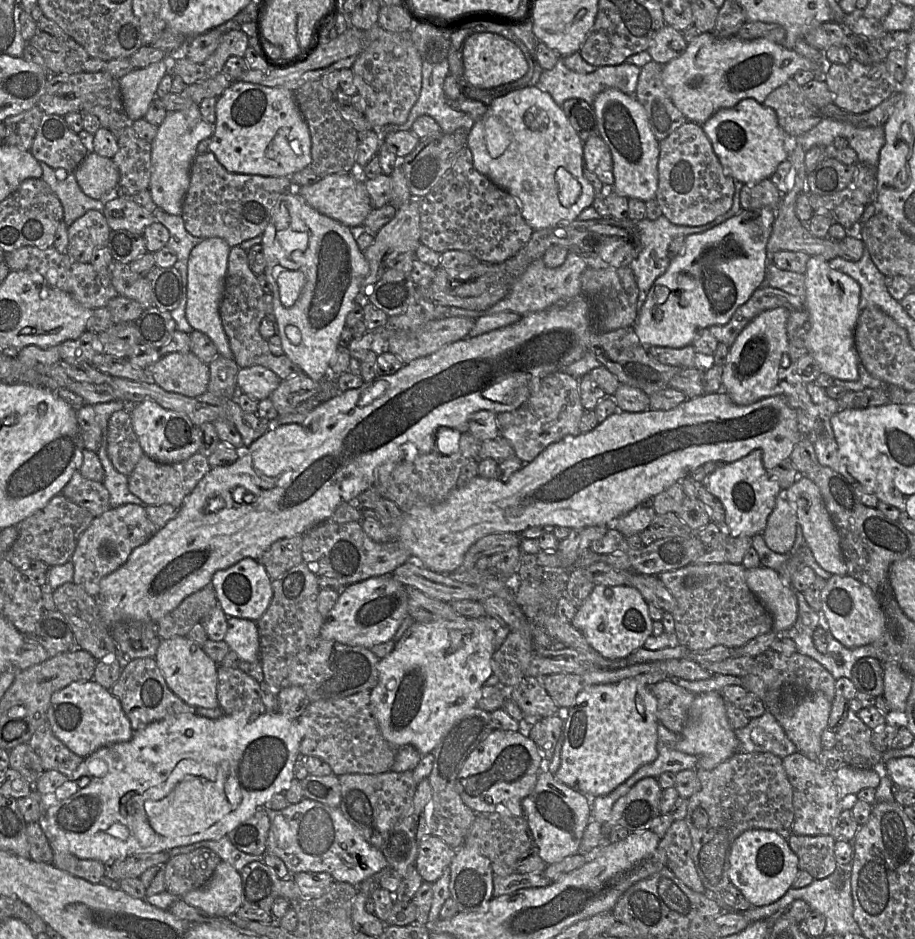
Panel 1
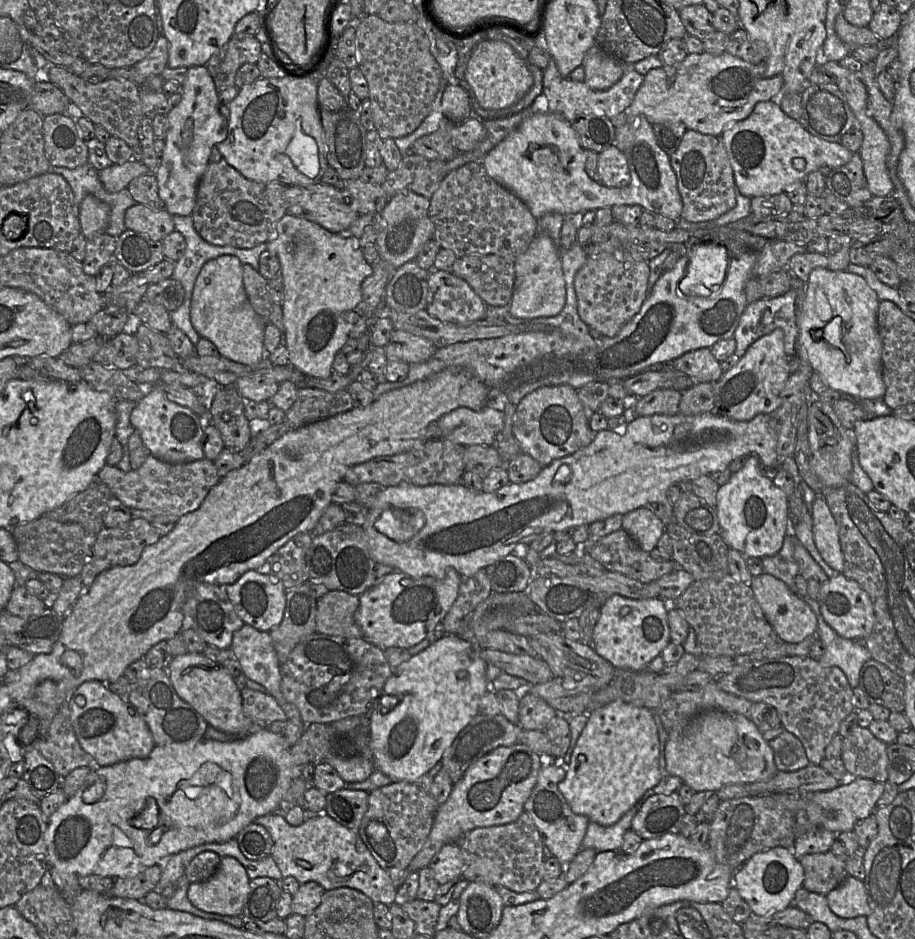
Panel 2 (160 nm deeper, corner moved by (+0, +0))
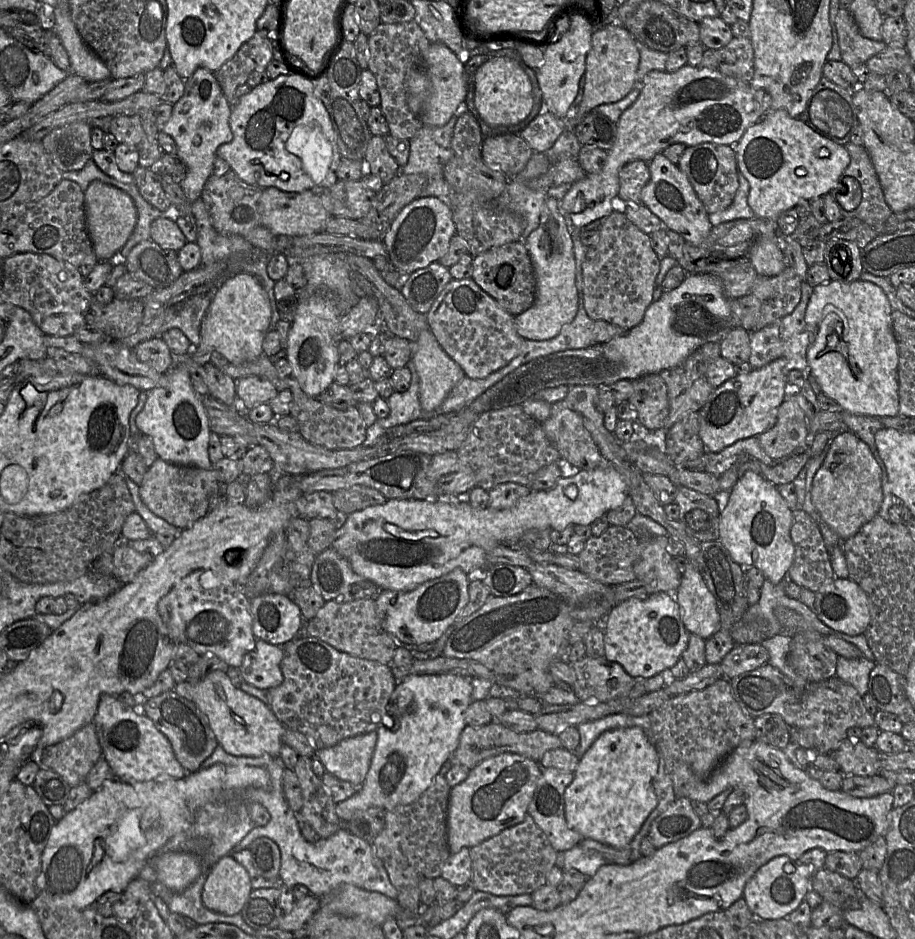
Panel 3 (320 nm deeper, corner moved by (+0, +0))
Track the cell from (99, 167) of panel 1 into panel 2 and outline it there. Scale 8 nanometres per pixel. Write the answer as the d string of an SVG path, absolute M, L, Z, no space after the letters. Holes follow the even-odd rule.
M133 153L132 160L124 164L112 164L98 172L104 188L110 193L119 192L128 187L130 182L142 175L153 173L139 161L139 155Z

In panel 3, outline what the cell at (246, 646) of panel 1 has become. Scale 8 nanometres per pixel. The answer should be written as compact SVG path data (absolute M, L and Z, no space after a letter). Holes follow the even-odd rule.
M257 639L255 648L245 654L240 666L243 680L260 689L280 685L283 681L282 658L282 647Z

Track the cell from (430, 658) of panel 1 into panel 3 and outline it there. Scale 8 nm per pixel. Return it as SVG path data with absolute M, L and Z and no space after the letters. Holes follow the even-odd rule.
M456 674L411 675L399 683L396 682L387 704L389 717L384 716L383 723L376 730L377 743L366 779L361 787L356 787L357 793L336 805L336 813L343 822L370 807L388 810L397 805L410 804L425 792L460 742L466 726L465 714L473 701L471 679Z

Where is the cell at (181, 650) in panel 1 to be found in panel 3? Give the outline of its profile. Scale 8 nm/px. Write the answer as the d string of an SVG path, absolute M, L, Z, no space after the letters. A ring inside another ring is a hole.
M215 670L198 681L176 683L175 691L194 702L206 715L218 743L227 753L243 757L279 757L285 727L267 704L235 687L226 672Z

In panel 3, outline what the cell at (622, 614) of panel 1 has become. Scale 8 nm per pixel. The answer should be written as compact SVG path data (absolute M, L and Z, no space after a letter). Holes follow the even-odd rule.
M665 592L617 603L602 623L604 657L620 664L635 680L645 680L673 667L686 649L690 635L682 622L678 603Z

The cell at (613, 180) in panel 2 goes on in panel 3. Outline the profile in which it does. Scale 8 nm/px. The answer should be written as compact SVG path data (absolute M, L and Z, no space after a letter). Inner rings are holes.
M634 160L619 172L618 198L626 203L641 203L641 192L650 179L648 162Z

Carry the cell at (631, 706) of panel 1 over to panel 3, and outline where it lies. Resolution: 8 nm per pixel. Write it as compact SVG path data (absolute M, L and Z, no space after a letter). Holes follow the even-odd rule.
M638 726L619 728L601 734L580 758L574 779L564 793L568 827L584 839L592 839L613 848L627 847L658 805L658 750Z

